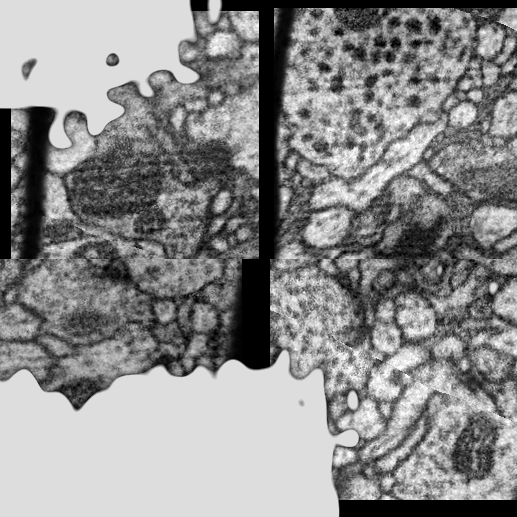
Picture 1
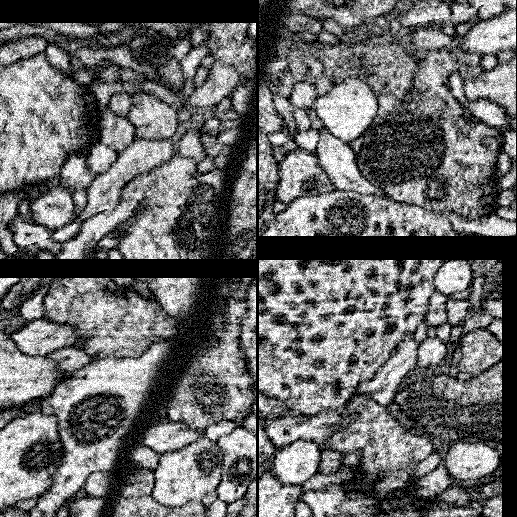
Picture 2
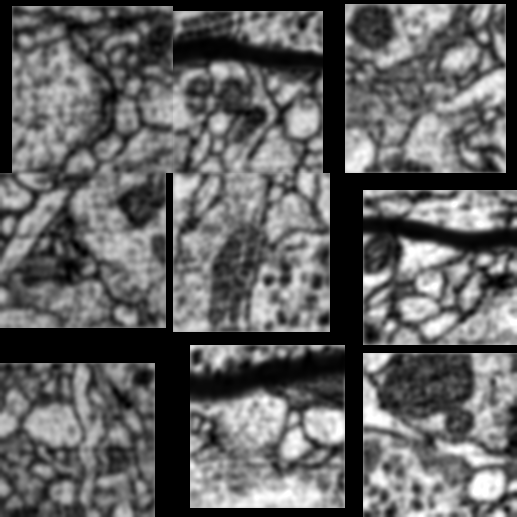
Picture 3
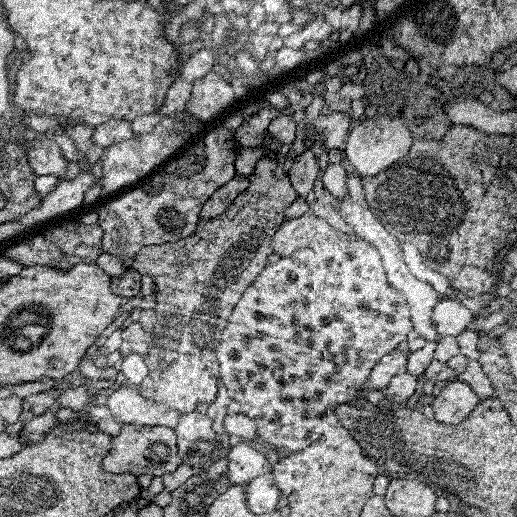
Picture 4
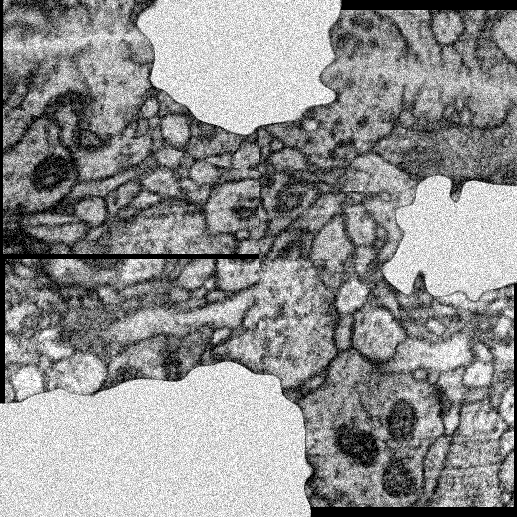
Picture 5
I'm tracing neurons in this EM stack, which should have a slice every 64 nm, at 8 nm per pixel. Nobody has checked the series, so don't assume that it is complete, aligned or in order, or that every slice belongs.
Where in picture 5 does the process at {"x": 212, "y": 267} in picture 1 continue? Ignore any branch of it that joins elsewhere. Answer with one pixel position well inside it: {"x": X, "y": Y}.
{"x": 364, "y": 435}

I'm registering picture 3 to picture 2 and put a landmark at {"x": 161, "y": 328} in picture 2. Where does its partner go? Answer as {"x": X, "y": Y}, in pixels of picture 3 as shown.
{"x": 103, "y": 307}

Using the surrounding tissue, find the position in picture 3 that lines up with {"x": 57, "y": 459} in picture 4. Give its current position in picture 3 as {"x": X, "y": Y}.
{"x": 489, "y": 321}

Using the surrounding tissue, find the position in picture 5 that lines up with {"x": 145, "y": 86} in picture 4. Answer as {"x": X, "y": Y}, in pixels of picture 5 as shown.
{"x": 310, "y": 338}

